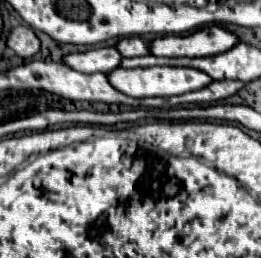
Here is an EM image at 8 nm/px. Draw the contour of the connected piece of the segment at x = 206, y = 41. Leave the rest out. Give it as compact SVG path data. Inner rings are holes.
M205 26L185 36L161 36L149 44L155 56L215 56L237 44L237 36L221 26Z

